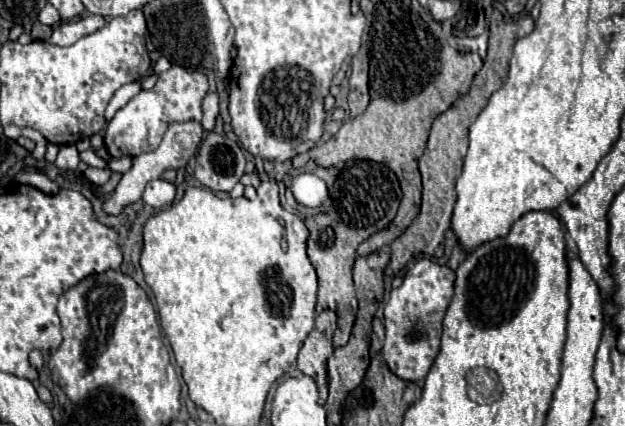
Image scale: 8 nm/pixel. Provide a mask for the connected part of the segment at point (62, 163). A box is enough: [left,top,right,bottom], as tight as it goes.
[54,145,80,171]

